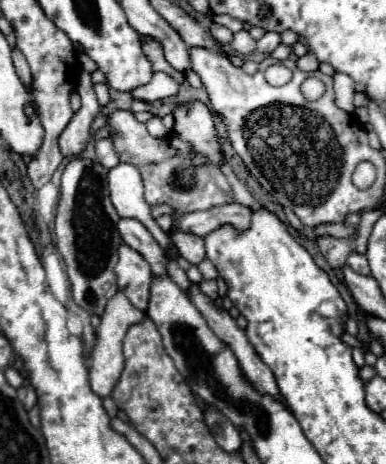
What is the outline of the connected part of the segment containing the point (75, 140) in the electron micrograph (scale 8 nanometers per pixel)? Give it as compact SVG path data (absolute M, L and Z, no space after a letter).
M88 72L80 74L76 92L82 98L82 108L72 116L72 120L68 122L68 126L64 128L64 132L58 138L58 144L60 144L60 150L64 156L80 156L80 152L86 148L86 144L90 140L92 120L100 112L100 104L92 90L92 80L90 80Z

